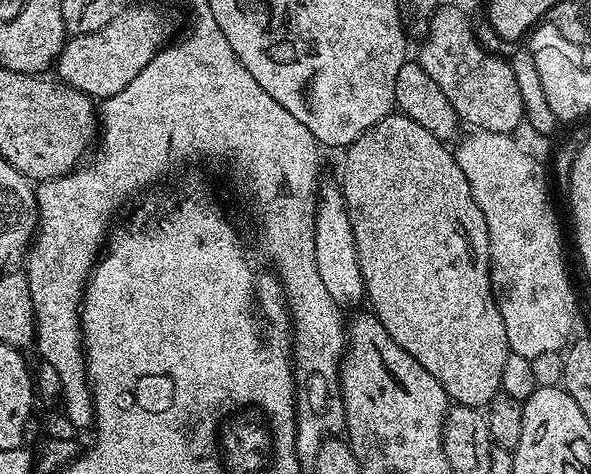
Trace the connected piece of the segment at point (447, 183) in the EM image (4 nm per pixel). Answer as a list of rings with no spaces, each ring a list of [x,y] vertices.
[[[394,111],[388,117],[379,119],[375,127],[367,127],[359,139],[355,139],[344,150],[345,170],[341,173],[339,184],[345,195],[347,211],[351,215],[351,227],[355,231],[355,247],[359,251],[359,267],[365,284],[365,295],[368,308],[371,310],[378,323],[419,363],[419,367],[427,367],[435,379],[443,387],[443,391],[449,396],[450,402],[458,405],[470,405],[472,409],[481,409],[488,406],[489,400],[501,392],[501,380],[503,379],[503,367],[507,364],[509,344],[507,343],[507,327],[503,327],[503,315],[498,298],[493,297],[495,282],[491,276],[489,263],[489,232],[487,231],[487,219],[483,219],[483,211],[475,203],[471,195],[471,187],[467,183],[467,175],[459,171],[459,163],[454,150],[446,142],[441,141],[431,131],[419,127],[415,119],[405,116],[400,111]]]

